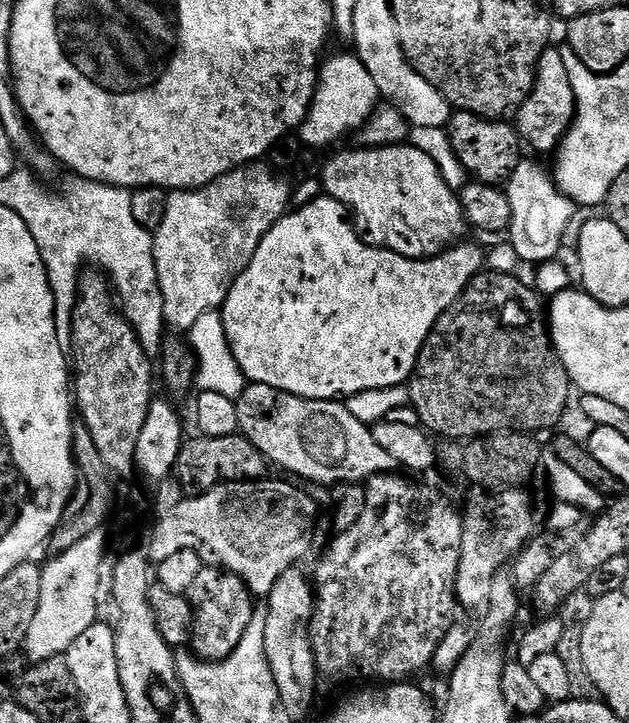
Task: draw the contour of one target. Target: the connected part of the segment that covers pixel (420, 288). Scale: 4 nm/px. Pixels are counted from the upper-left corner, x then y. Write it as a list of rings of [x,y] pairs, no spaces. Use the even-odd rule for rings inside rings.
[[[321,194],[317,200],[306,206],[289,211],[262,238],[254,258],[246,265],[244,273],[233,282],[230,294],[224,299],[222,315],[226,338],[238,366],[244,372],[245,381],[265,384],[279,392],[294,394],[298,398],[337,402],[349,396],[362,394],[366,390],[382,390],[407,385],[415,373],[420,351],[426,338],[432,333],[432,327],[438,322],[440,315],[459,300],[461,293],[468,289],[469,282],[479,276],[485,267],[483,250],[476,244],[468,243],[457,243],[441,252],[439,256],[430,256],[427,260],[411,260],[398,255],[395,250],[374,248],[370,244],[365,244],[350,219],[348,209],[342,202],[326,194]]]

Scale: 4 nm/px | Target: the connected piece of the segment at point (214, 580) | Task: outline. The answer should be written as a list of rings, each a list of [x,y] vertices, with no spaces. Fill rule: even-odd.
[[[204,566],[186,595],[192,603],[191,651],[198,660],[225,660],[242,640],[254,611],[254,597],[244,579],[225,568]]]

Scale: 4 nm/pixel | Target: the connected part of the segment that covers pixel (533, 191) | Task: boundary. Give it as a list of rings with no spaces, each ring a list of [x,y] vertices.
[[[521,159],[506,181],[506,193],[510,202],[510,224],[506,231],[512,239],[512,248],[531,266],[555,261],[564,244],[564,235],[578,212],[578,205],[560,192],[553,177],[543,172],[534,161]]]

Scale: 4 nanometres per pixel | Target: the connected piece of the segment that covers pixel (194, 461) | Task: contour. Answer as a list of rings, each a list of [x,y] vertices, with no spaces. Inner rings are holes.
[[[243,434],[226,438],[197,435],[195,439],[183,441],[174,469],[175,478],[180,479],[182,487],[189,488],[189,493],[199,494],[207,489],[217,488],[220,484],[255,482],[269,475],[269,460]]]

